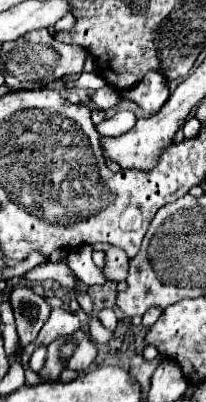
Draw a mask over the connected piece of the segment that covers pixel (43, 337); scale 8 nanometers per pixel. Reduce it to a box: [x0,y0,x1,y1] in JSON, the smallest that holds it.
[22,308,80,384]

